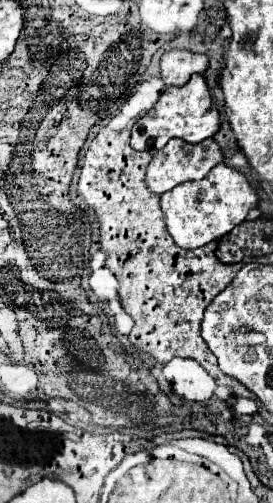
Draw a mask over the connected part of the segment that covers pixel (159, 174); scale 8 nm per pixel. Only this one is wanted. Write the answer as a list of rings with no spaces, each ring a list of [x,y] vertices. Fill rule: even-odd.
[[[208,138],[200,144],[188,144],[182,140],[170,140],[168,146],[160,148],[156,152],[156,156],[152,158],[148,172],[146,172],[146,184],[152,192],[156,194],[164,194],[168,190],[172,190],[178,184],[184,184],[188,180],[202,180],[206,178],[206,174],[218,166],[220,162],[224,162],[224,152],[220,148],[220,144],[214,138]]]

